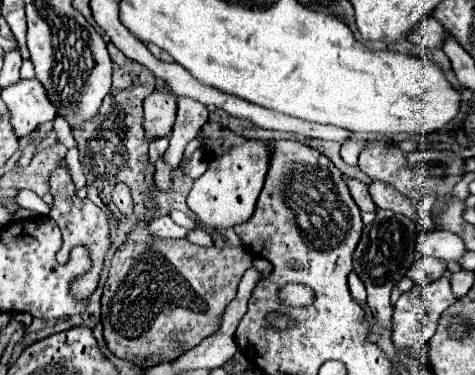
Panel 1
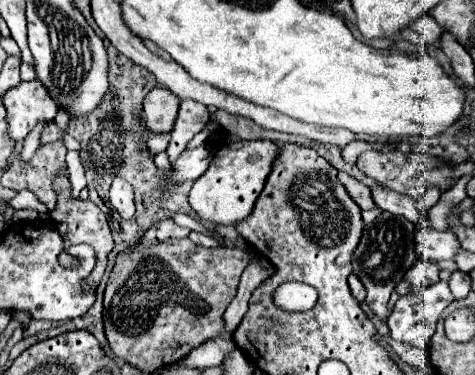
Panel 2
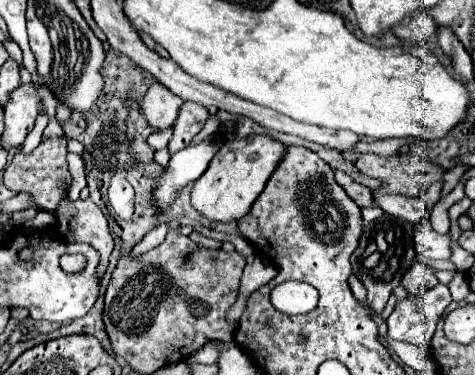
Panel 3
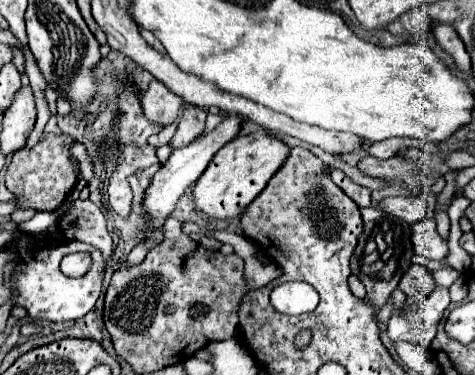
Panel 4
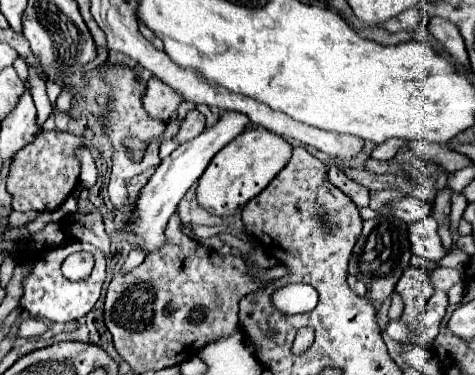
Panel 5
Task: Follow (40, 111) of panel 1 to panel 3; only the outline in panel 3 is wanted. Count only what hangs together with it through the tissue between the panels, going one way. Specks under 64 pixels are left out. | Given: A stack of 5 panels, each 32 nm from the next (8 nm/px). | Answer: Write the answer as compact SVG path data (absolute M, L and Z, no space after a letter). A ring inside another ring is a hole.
M22 84L16 92L12 92L12 100L8 100L8 108L4 108L4 150L12 150L22 146L28 132L34 128L38 108L44 104L50 116L56 114L56 96L50 88L36 88L34 84Z

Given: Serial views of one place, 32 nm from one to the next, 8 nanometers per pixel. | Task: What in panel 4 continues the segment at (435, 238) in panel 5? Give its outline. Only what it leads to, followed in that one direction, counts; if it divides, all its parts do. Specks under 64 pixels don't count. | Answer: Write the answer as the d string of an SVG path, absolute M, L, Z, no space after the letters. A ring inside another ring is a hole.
M426 216L412 226L412 242L416 255L428 260L444 260L448 256L448 242L442 240L436 232L434 216Z

